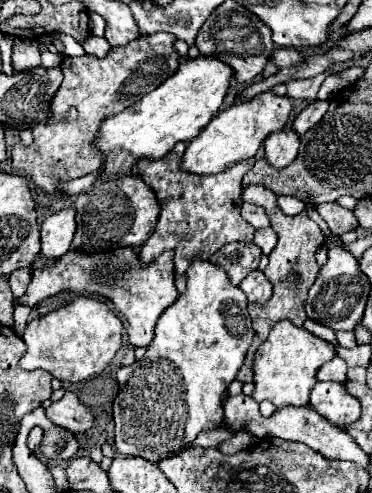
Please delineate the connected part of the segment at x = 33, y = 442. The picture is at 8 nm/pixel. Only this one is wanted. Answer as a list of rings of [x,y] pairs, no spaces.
[[[34,426],[34,428],[32,428],[32,432],[30,432],[30,436],[28,436],[28,448],[30,448],[30,450],[32,450],[33,452],[38,454],[38,457],[41,458],[42,462],[44,464],[48,464],[47,459],[43,459],[43,457],[40,457],[40,453],[38,452],[38,446],[40,446],[40,440],[42,440],[42,428],[40,428],[40,426]]]

